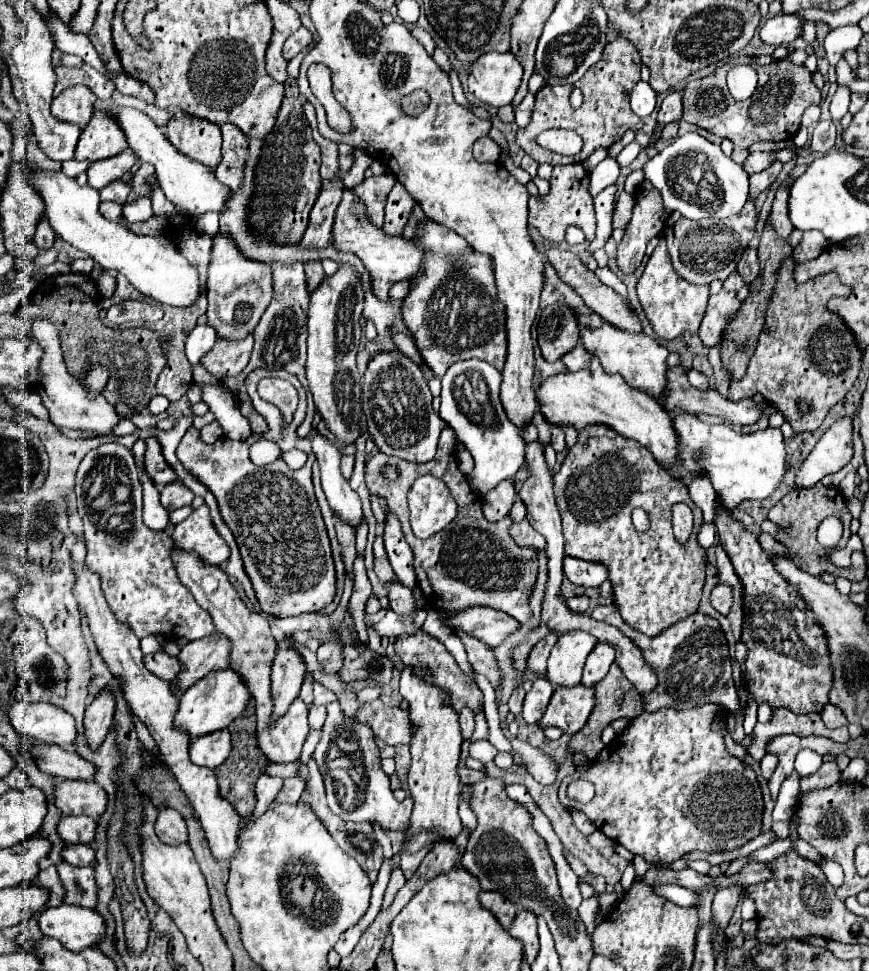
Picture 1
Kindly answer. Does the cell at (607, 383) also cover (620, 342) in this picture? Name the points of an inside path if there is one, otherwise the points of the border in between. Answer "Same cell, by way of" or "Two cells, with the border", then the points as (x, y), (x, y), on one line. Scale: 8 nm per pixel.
Two cells, with the border (592, 355), (596, 355), (599, 358), (599, 363), (608, 374), (622, 375), (622, 378), (630, 388), (649, 392), (655, 399), (661, 400)

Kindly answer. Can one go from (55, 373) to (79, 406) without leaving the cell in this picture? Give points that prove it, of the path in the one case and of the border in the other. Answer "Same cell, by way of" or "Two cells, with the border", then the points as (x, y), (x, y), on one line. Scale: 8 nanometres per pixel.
Same cell, by way of (63, 391)

